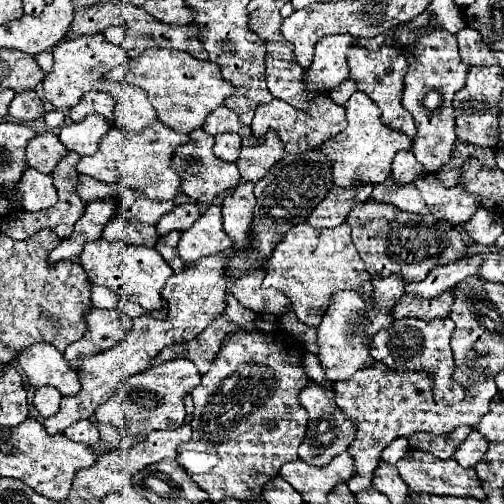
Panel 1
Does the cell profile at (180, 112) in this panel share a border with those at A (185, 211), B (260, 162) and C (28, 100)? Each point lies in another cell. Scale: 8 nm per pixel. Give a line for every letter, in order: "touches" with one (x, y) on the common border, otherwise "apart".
A: apart
B: apart
C: apart

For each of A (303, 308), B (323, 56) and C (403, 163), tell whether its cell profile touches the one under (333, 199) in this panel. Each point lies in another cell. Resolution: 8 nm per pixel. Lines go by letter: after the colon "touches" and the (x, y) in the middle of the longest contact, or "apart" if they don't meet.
A: touches (324, 227)
B: apart
C: apart

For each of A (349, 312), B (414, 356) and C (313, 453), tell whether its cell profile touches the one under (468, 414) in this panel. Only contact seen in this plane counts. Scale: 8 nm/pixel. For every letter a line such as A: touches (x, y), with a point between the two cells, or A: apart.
A: touches (354, 373)
B: touches (404, 370)
C: touches (347, 417)

